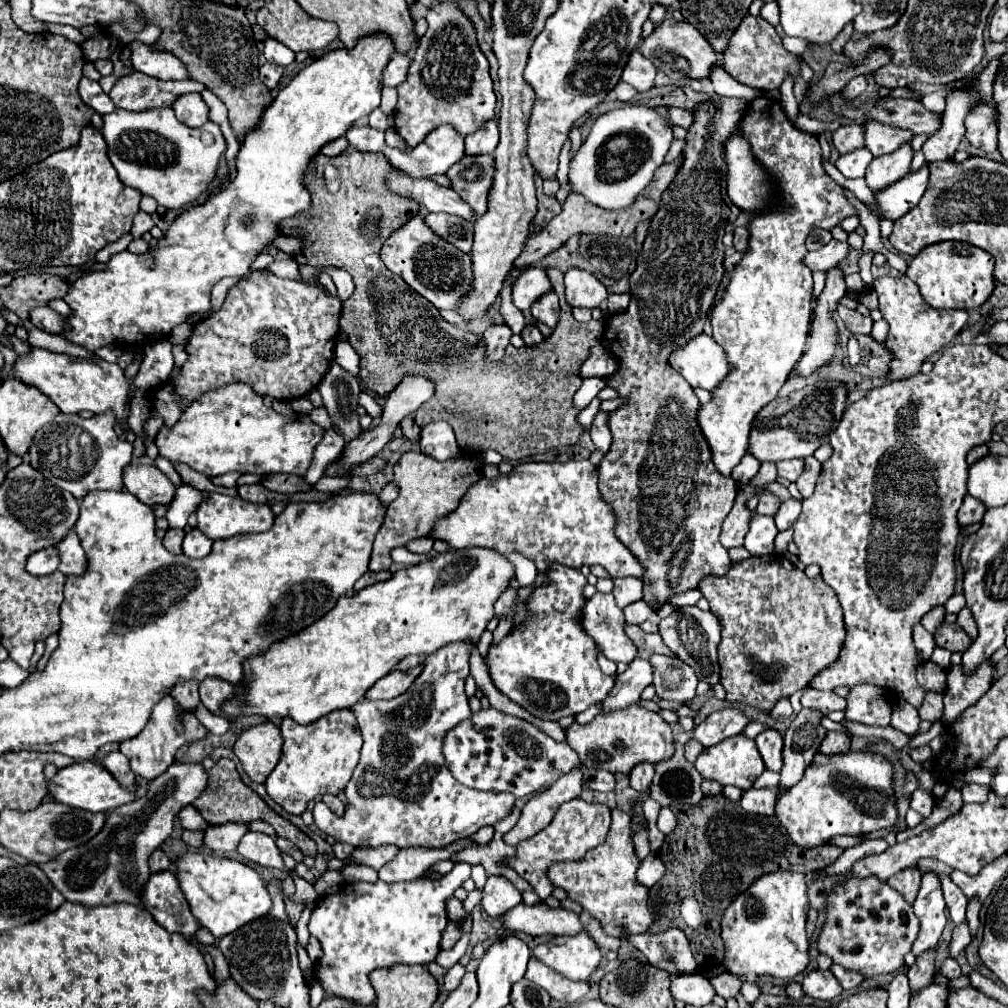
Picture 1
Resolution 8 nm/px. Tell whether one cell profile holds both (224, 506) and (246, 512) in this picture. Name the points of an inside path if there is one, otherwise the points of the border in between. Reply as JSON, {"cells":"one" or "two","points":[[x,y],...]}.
{"cells":"one","points":[[234,514]]}

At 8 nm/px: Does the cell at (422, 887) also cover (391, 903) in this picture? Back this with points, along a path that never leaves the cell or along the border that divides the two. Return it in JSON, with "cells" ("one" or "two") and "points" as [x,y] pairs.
{"cells":"one","points":[[417,890]]}

